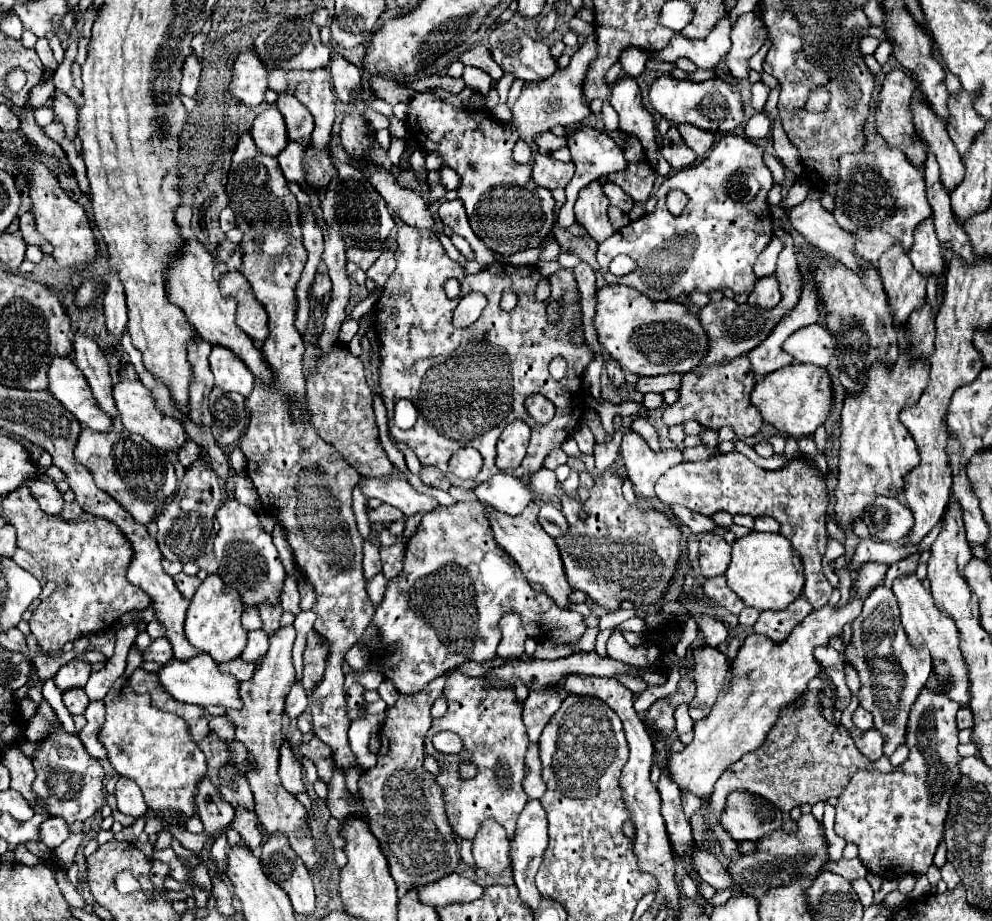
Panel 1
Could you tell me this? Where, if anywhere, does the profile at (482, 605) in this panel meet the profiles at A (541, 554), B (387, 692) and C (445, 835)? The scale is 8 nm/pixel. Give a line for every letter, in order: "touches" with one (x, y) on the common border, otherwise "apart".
A: touches (502, 547)
B: touches (394, 684)
C: touches (424, 687)

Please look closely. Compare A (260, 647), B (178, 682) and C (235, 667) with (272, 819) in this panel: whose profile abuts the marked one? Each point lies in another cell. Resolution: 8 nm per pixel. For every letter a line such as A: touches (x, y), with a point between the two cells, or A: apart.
A: touches (268, 647)
B: touches (240, 698)
C: touches (252, 675)

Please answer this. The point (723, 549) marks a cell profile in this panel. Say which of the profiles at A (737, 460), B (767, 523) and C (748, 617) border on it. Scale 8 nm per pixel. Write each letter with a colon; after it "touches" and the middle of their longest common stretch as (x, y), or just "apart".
A: apart
B: apart
C: apart

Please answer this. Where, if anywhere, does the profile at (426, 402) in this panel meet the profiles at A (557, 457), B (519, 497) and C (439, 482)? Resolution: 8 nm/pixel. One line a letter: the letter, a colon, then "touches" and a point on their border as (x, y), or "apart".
A: touches (548, 454)
B: touches (517, 475)
C: touches (438, 469)

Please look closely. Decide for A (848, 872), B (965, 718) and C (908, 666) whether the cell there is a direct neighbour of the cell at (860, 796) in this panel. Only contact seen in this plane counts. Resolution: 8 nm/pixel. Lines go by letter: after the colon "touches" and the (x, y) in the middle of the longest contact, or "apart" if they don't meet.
A: touches (863, 864)
B: touches (955, 719)
C: touches (909, 714)

